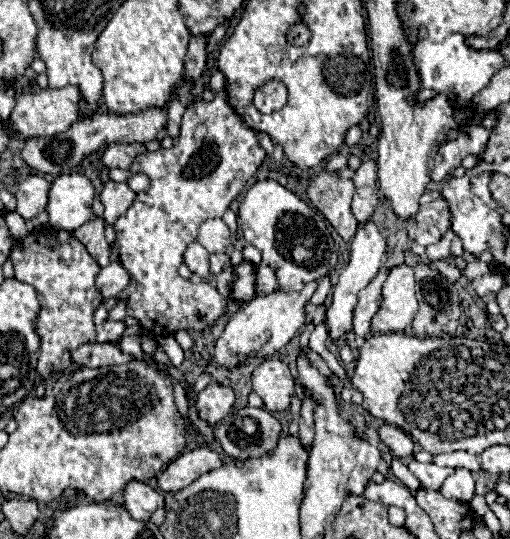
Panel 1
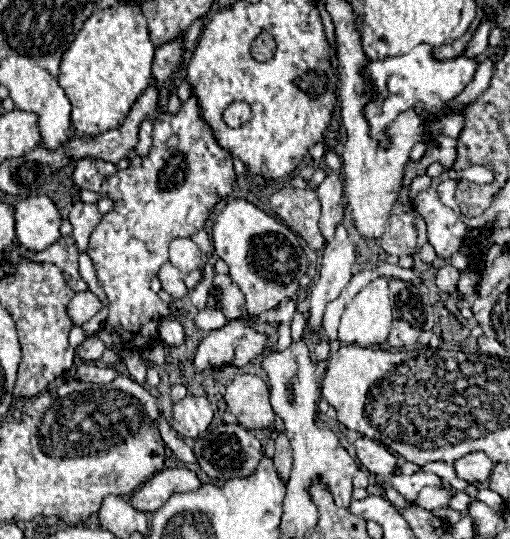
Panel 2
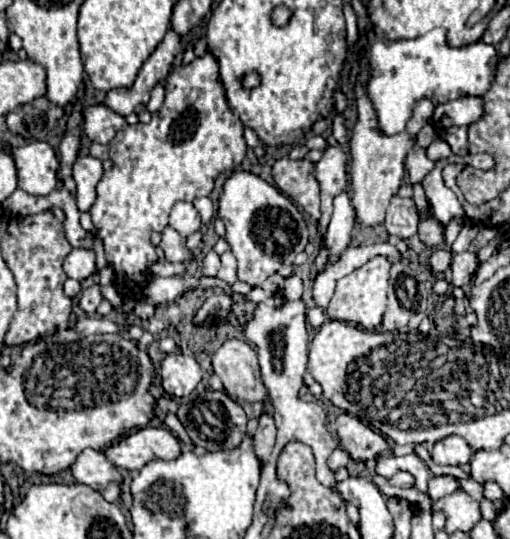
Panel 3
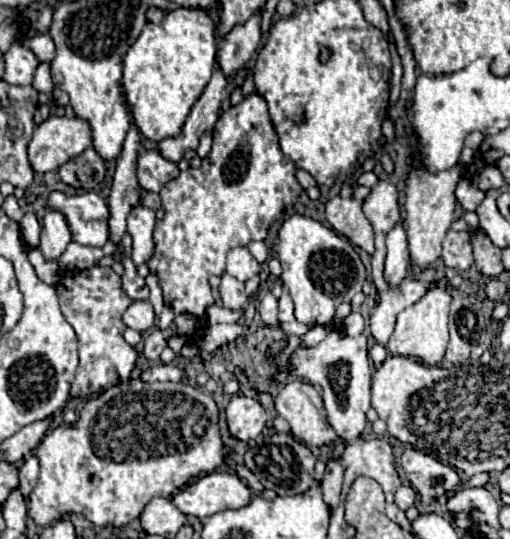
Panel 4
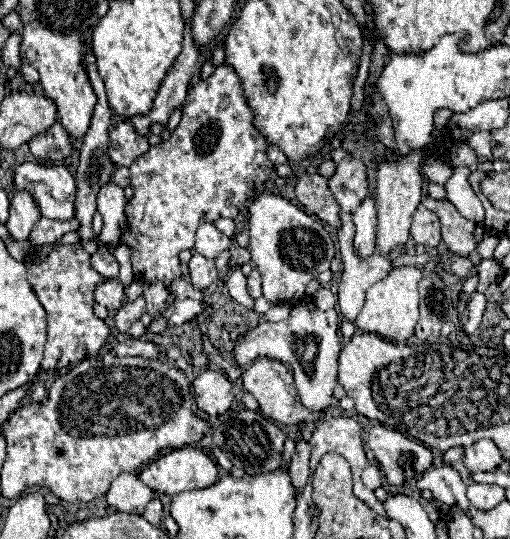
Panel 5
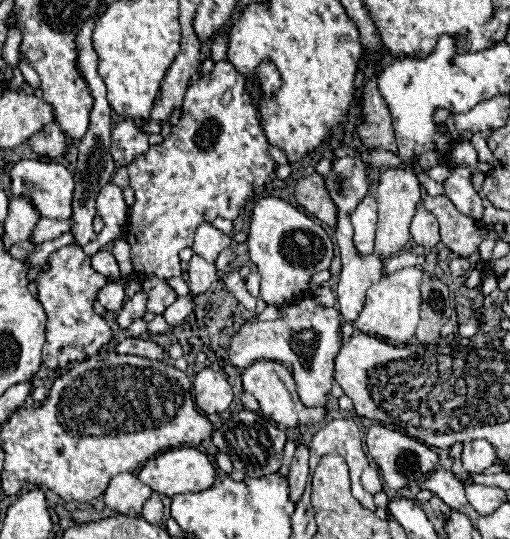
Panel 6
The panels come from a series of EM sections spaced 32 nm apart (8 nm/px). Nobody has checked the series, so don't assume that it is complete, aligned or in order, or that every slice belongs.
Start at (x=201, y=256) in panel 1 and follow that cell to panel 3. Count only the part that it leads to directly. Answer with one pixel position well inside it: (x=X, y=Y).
(x=174, y=245)

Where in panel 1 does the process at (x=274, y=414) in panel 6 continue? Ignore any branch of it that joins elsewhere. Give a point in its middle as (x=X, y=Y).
(x=272, y=380)

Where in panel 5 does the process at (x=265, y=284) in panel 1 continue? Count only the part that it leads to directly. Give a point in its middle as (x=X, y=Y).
(x=254, y=281)

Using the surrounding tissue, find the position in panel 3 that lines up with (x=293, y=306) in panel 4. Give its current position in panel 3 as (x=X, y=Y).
(x=233, y=264)

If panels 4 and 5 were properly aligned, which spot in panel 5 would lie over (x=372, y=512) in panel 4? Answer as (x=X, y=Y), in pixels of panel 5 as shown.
(x=341, y=489)

